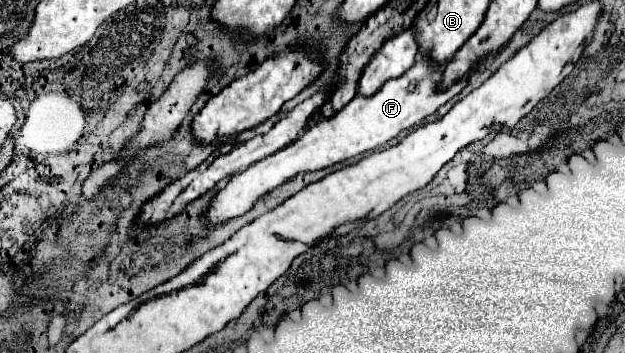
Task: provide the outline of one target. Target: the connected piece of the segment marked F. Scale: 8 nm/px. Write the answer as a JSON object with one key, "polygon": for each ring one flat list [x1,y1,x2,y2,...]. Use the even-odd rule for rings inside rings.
{"polygon":[[421,57,401,77,389,79,385,83,385,87,381,87,375,95,363,97,357,93,341,111,337,111,333,117,321,119,313,127,305,129,305,133,297,141,287,145,285,149,253,163,247,171,233,175,229,179,229,183,213,197,211,207,205,213,209,227,213,229,213,227,221,225,223,221,243,215,245,211,249,211,249,207,253,207,253,203,261,195,279,187,293,175,305,173,305,171,319,171,319,169,331,167,335,163,347,161,355,155,361,155,365,151,371,151,379,145,385,145,387,141,397,137,401,131,411,129,413,125,421,123,425,117,433,115,451,97,461,93,471,77,471,75,465,75,463,79,457,79,451,87,439,89,437,83,441,79,443,69,445,69,445,65,437,65,437,63,431,63,429,57],[435,77,437,77,437,81,435,81]]}

